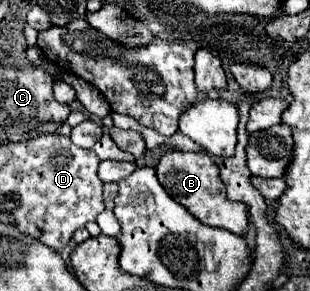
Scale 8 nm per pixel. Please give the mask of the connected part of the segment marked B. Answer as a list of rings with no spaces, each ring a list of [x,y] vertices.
[[[166,152],[156,164],[156,176],[164,190],[190,214],[194,214],[202,224],[224,228],[238,236],[242,236],[248,230],[248,206],[242,202],[228,200],[226,186],[222,184],[218,174],[218,166],[204,152]]]

